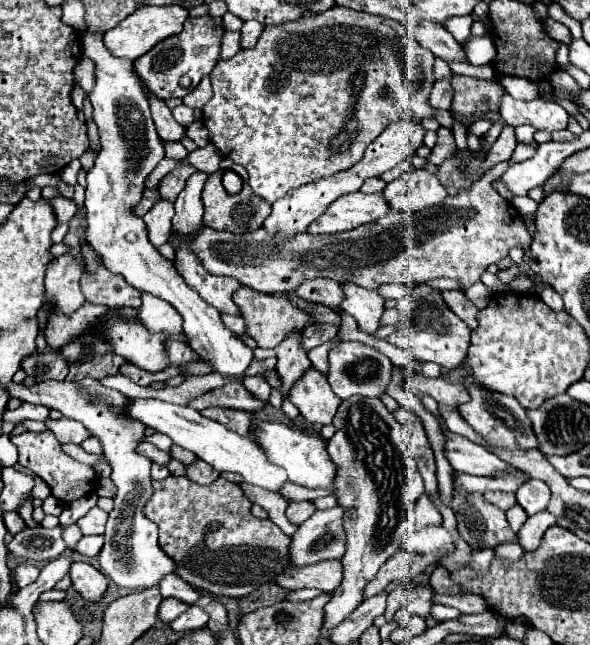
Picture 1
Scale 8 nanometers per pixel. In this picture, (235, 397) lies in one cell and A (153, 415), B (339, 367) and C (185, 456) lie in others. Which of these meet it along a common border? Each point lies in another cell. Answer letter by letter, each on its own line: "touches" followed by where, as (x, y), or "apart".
A: touches (193, 408)
B: apart
C: apart

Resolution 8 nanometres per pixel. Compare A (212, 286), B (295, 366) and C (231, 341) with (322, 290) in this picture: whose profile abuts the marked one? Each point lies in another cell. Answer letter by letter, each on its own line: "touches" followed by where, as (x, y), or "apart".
A: apart
B: apart
C: apart

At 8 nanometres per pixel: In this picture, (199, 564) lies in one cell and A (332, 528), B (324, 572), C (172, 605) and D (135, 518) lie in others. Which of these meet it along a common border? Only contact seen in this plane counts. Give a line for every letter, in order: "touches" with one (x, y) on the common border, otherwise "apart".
A: touches (288, 551)
B: touches (279, 573)
C: apart
D: touches (157, 529)

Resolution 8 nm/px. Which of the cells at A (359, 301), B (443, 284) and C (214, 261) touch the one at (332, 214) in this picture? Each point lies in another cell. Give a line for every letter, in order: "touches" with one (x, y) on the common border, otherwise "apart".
A: apart
B: apart
C: touches (348, 230)

